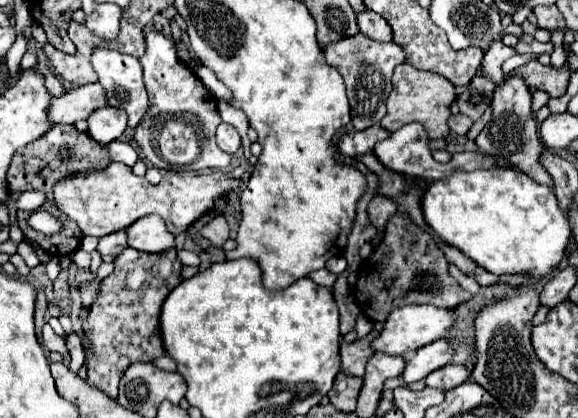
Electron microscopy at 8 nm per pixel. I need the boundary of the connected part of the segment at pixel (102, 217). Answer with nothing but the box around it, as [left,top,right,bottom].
[53,163,239,237]

